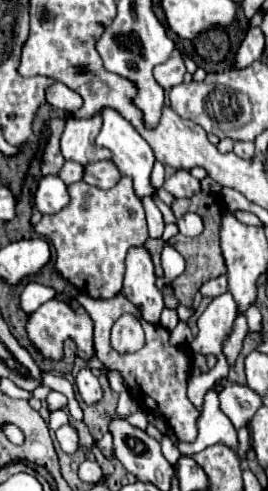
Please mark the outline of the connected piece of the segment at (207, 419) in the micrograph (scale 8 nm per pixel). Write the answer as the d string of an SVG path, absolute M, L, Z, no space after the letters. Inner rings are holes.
M208 391L204 397L204 411L198 419L198 437L194 443L178 443L178 449L184 455L192 455L202 451L208 445L216 445L216 443L224 443L232 449L236 449L238 445L238 437L236 437L236 429L232 427L230 419L218 411L218 395L216 391Z

